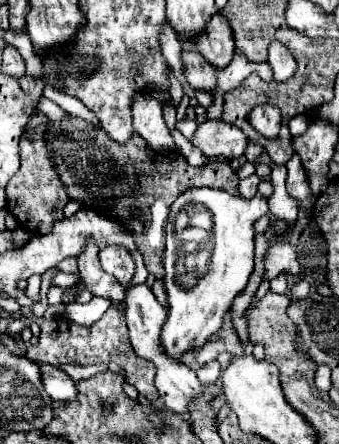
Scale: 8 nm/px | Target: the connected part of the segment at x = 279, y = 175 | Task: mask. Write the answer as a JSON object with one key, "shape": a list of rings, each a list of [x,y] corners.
{"shape":[[[275,166],[271,168],[271,184],[273,184],[273,194],[269,198],[269,212],[283,220],[289,228],[293,228],[293,224],[297,222],[297,202],[287,194],[285,190],[285,166]]]}

